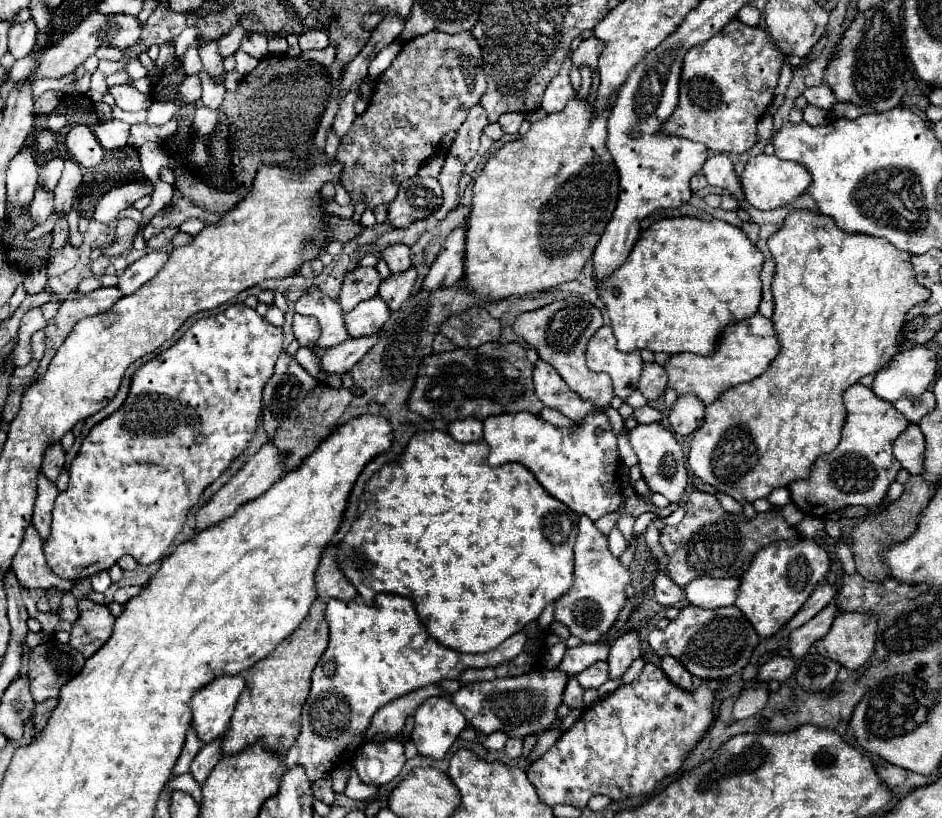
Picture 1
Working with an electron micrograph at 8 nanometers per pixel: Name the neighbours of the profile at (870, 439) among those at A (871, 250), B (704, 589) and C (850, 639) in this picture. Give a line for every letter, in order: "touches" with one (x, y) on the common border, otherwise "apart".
A: touches (837, 443)
B: apart
C: apart

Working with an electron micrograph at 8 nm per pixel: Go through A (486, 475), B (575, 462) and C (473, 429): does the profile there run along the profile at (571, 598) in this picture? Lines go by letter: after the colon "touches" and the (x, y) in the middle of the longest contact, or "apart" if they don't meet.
A: touches (573, 558)
B: touches (587, 516)
C: apart

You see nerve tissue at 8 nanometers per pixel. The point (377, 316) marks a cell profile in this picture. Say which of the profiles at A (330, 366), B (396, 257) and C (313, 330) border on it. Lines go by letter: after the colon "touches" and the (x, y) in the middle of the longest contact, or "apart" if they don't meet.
A: touches (364, 335)
B: apart
C: apart

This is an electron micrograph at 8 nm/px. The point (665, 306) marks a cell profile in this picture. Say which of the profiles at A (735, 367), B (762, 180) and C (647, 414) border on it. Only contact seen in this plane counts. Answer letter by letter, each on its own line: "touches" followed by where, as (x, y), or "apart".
A: touches (716, 342)
B: apart
C: apart

